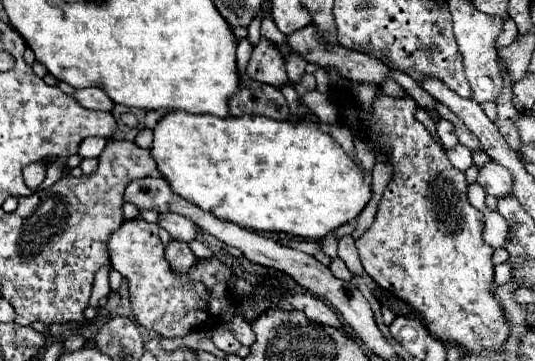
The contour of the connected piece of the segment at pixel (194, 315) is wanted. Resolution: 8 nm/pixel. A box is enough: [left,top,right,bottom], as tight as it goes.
[108,219,232,337]

